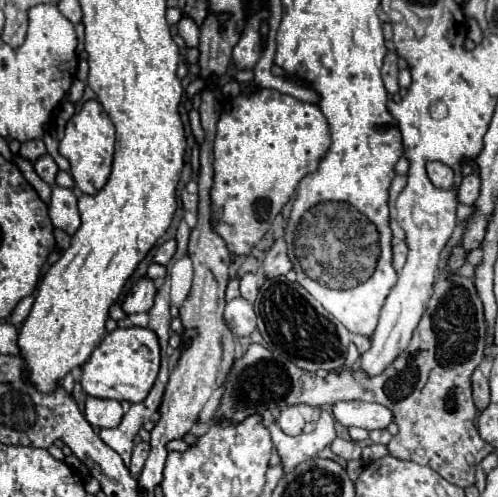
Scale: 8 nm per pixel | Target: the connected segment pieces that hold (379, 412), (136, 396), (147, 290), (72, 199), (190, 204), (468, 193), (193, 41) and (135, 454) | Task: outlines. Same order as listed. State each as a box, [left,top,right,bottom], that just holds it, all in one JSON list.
[[332,401,392,429],[82,327,160,403],[122,277,156,315],[50,187,80,235],[182,181,198,213],[458,173,480,205],[178,15,200,47],[128,441,150,475]]

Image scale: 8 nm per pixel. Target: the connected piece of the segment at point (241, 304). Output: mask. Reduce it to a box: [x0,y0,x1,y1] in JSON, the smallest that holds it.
[224,297,256,337]

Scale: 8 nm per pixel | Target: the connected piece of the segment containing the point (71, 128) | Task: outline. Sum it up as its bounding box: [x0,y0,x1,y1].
[60,99,114,195]

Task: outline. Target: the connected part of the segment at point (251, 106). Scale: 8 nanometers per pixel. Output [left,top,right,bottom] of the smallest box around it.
[212,89,330,255]

